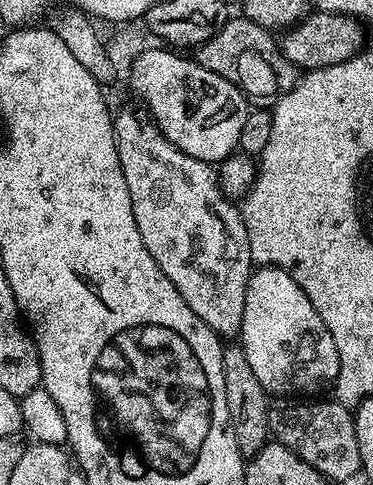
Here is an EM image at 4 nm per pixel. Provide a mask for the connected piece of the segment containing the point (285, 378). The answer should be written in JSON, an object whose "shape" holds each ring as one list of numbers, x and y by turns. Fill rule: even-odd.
{"shape":[[279,267,251,270,240,345,246,350,252,373,256,373,260,385,271,396,302,397,305,391,329,388,338,378,340,361,328,325,312,309,312,301,308,301,304,289]]}

